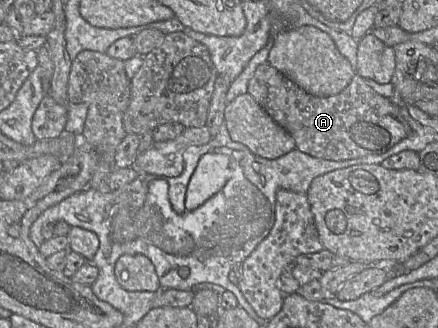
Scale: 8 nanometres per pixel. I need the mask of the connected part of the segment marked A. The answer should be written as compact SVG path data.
M265 62L249 80L247 93L293 137L298 150L316 158L339 161L380 154L410 132L400 113L402 104L378 94L357 73L340 93L318 97L305 92Z

